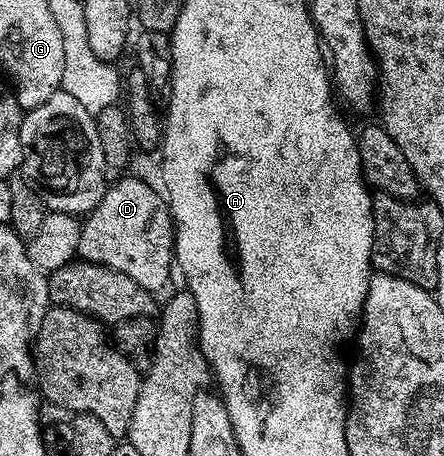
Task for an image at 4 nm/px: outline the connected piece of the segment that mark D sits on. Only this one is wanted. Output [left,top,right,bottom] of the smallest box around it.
[77,177,175,291]

